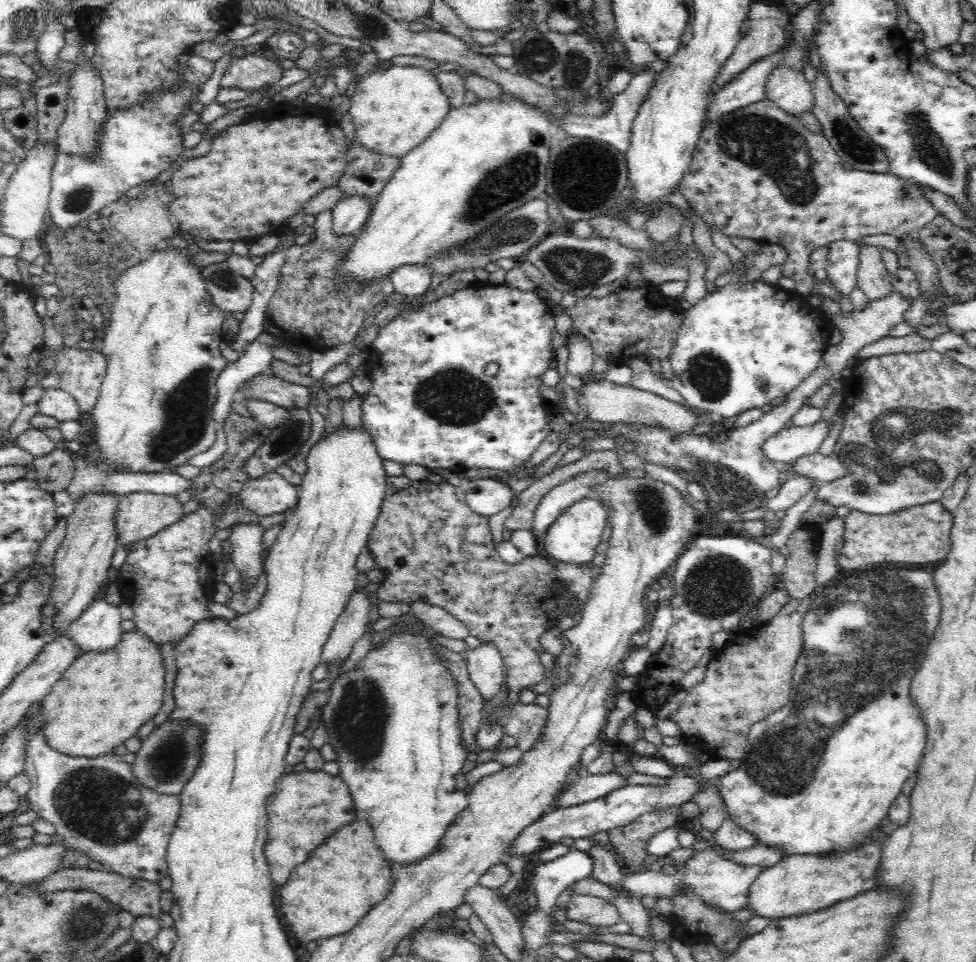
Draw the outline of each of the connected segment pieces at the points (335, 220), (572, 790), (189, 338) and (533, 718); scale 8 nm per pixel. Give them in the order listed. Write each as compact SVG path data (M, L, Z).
M350 195L340 199L330 210L334 232L337 235L358 232L368 220L377 196Z
M613 770L606 774L587 774L576 780L567 790L558 793L555 801L559 808L584 804L625 787L628 785L627 779L628 777Z
M166 241L148 258L126 268L114 282L115 300L111 305L109 326L99 336L101 340L100 351L107 360L107 371L102 381L98 402L89 414L94 419L96 442L100 447L100 459L106 465L116 467L118 471L144 471L146 473L172 471L178 466L185 465L189 458L210 451L217 441L218 424L212 419L211 410L217 397L216 384L219 374L229 363L220 351L220 344L224 340L222 336L226 313L214 306L212 295L208 292L205 278L201 273L202 266L195 264L190 257L187 248L176 248L170 245L170 241Z
M535 702L529 705L518 704L512 706L514 709L502 707L497 709L490 722L501 722L505 728L505 734L509 734L516 739L517 747L526 751L536 744L536 740L542 736L542 728L546 722L548 711L545 707L537 705Z

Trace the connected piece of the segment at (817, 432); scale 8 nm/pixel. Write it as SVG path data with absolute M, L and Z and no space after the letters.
M821 419L818 423L806 426L784 428L775 436L766 440L762 453L776 463L778 470L794 463L800 456L809 456L819 452L822 442L829 436L832 425Z

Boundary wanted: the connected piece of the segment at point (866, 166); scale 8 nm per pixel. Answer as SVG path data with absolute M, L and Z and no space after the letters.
M822 68L816 70L816 79L812 82L812 93L814 93L814 104L811 111L821 124L820 134L824 135L834 152L840 157L842 162L850 164L850 168L854 170L873 172L873 173L888 173L889 160L882 152L878 145L860 128L860 125L854 120L850 114L848 107L844 104L841 96L838 96L832 88L830 79Z

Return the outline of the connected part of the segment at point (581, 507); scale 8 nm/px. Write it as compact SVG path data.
M583 498L571 504L559 518L546 530L541 551L544 554L561 560L576 564L591 562L597 553L601 536L608 523L607 508L600 500L594 498Z

